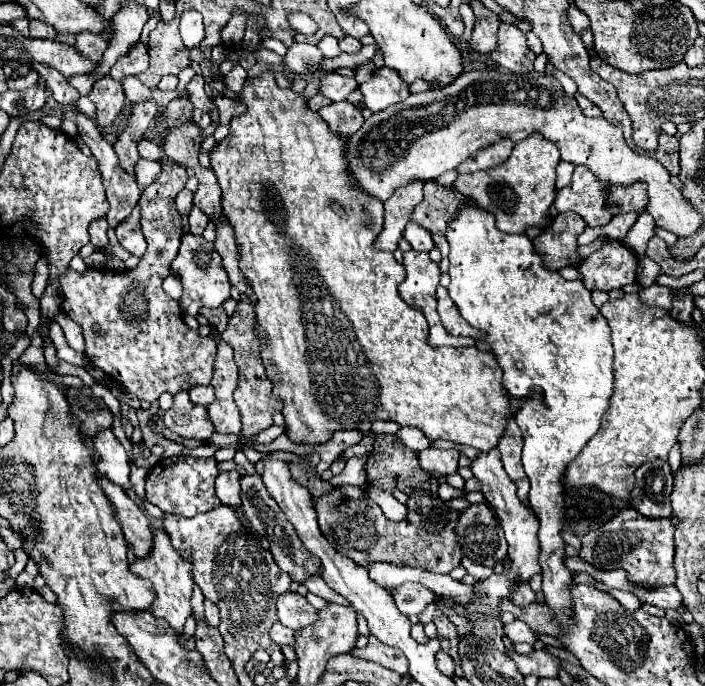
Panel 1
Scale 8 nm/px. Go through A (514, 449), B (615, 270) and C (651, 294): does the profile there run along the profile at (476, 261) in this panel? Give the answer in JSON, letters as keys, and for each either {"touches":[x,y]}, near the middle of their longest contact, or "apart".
{"A":{"touches":[522,445]},"B":{"touches":[584,285]},"C":"apart"}

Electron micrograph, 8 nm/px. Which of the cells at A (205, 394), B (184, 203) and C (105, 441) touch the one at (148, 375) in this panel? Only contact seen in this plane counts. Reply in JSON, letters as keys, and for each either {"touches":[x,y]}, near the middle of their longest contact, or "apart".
{"A":{"touches":[197,384]},"B":{"touches":[175,204]},"C":"apart"}

